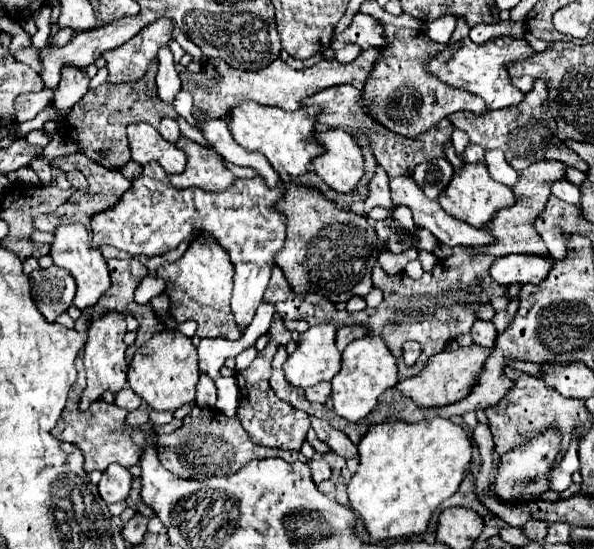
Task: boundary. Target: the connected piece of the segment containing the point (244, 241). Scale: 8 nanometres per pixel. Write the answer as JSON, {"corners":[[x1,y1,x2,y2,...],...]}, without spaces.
{"corners":[[154,161,144,165,144,173,132,181,132,189,118,201,114,209,96,213,92,217,94,245,112,245,130,255,164,255,176,249,194,229,202,235,214,237,230,255,236,269,232,291,232,315,238,329,244,331,268,287,274,255,282,249,286,219,276,211,276,201,284,189,270,189,260,177,236,179,230,189,208,193,202,189,176,189,168,181,168,173]]}

